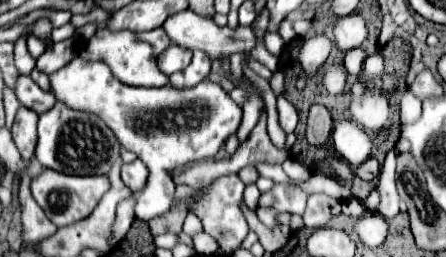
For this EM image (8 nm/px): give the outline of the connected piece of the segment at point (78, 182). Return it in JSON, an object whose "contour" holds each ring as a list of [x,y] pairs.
{"contour":[[[46,168],[36,178],[32,178],[34,200],[58,228],[86,218],[86,210],[90,210],[90,206],[96,206],[108,190],[110,190],[108,176],[68,176]]]}

